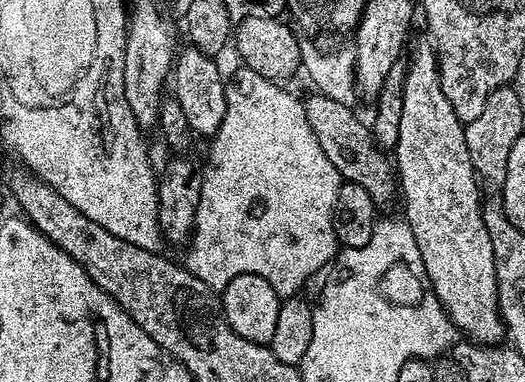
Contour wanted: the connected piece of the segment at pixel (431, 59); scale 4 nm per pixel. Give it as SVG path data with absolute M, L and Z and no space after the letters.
M422 38L415 44L413 53L407 56L409 69L403 84L403 112L395 147L399 196L405 199L403 219L413 231L433 292L454 329L472 343L497 346L507 329L497 307L491 234L487 234L483 222L482 189L473 171L471 154L467 154L465 125L451 110L447 94L443 94L432 43Z

